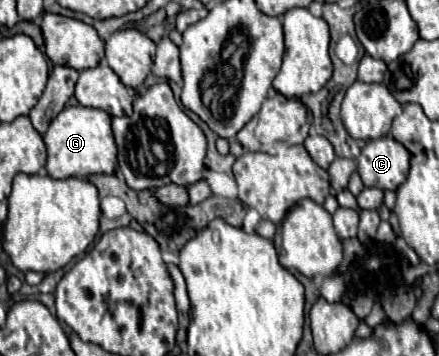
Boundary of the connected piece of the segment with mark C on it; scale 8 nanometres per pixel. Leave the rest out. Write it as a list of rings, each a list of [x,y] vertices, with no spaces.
[[[391,135],[367,141],[357,159],[357,173],[365,187],[397,189],[409,171],[409,151]]]

